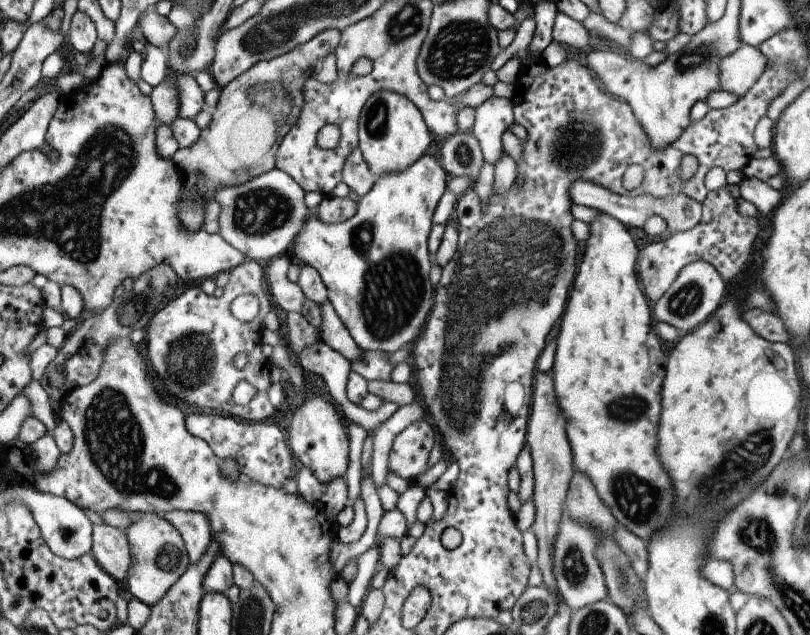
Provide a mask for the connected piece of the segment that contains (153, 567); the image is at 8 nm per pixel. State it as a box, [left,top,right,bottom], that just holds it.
[129,514,191,608]

